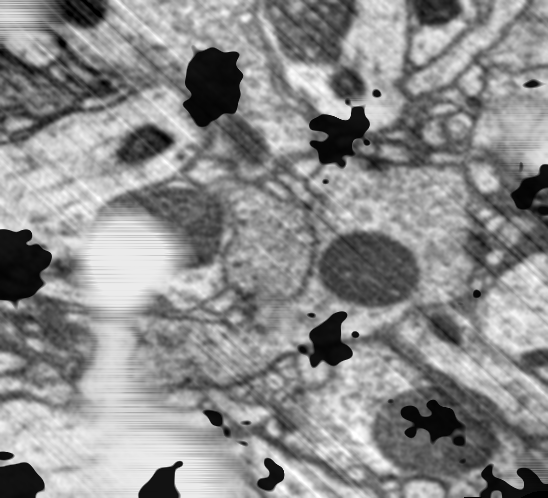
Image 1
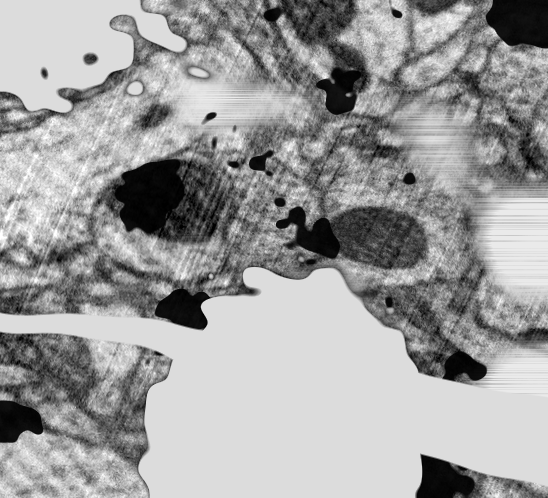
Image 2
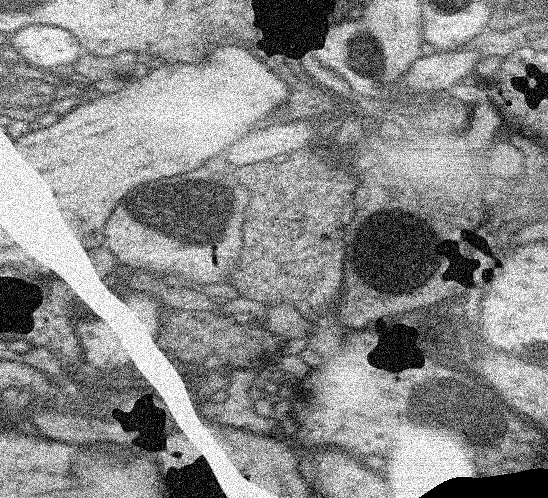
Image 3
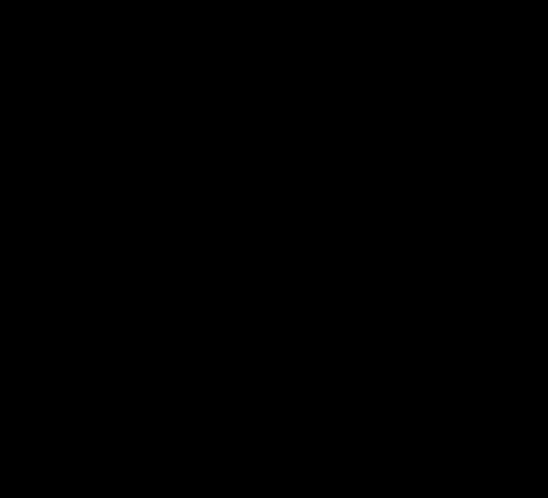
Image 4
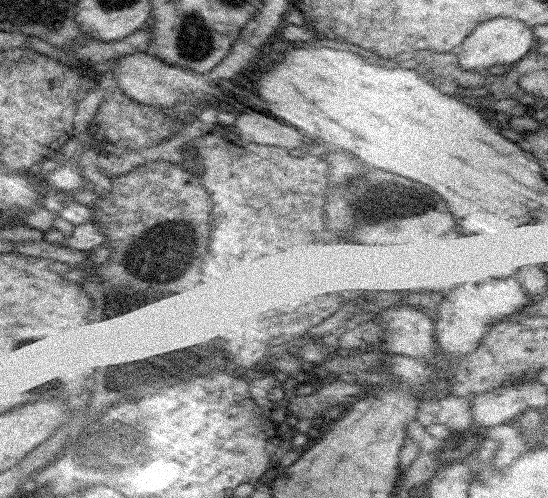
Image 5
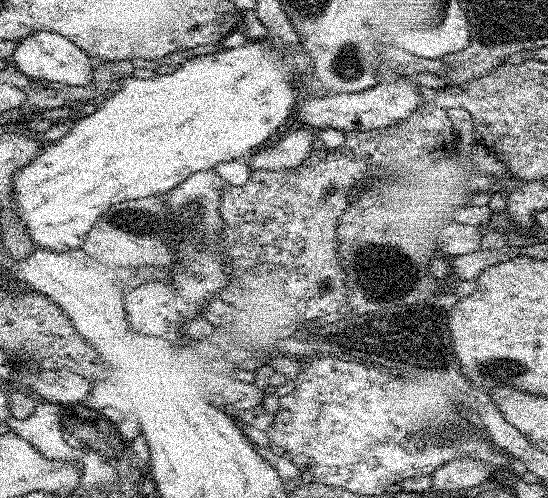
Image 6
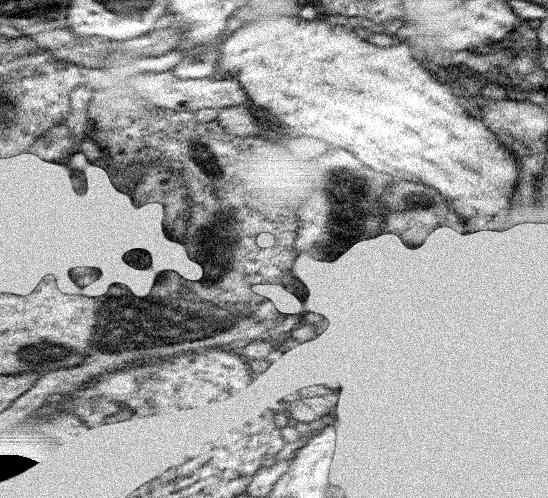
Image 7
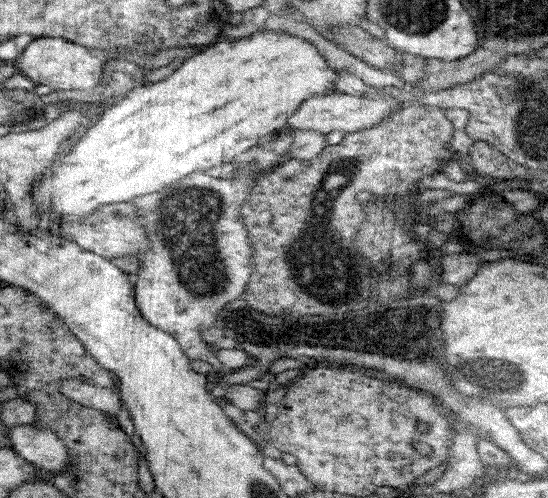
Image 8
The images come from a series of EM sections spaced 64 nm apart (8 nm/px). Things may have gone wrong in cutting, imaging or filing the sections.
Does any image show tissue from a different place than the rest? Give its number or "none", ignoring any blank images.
none

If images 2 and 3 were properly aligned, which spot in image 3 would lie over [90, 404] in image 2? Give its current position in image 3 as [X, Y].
[80, 399]

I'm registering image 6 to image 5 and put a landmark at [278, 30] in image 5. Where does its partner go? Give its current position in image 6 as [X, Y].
[266, 42]

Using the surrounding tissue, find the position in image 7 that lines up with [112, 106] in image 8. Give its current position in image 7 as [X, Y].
[421, 71]

